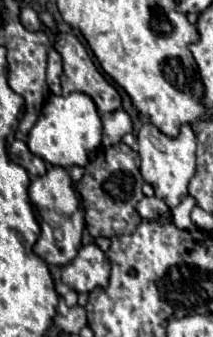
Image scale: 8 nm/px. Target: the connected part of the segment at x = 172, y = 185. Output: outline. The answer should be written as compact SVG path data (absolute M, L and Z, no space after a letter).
M143 121L137 133L137 153L141 157L143 179L155 189L157 197L161 197L171 209L175 209L187 195L187 183L195 173L195 133L191 125L181 125L177 137L167 137L153 123Z

